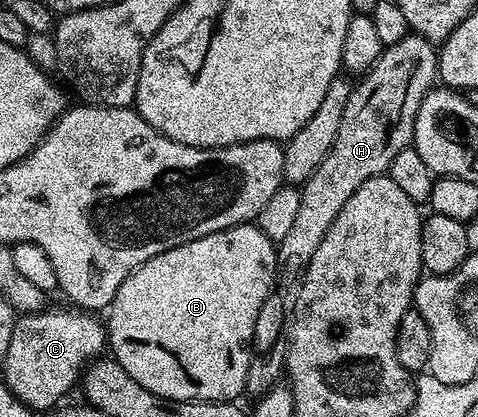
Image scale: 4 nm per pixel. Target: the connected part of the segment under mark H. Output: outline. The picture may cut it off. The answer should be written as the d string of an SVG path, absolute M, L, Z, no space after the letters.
M410 34L404 36L399 42L388 45L382 51L381 57L369 67L368 72L358 79L361 81L356 81L352 94L347 98L347 110L343 110L343 122L339 122L339 134L335 134L335 142L327 158L323 158L323 162L319 162L319 170L315 170L315 174L311 174L311 178L307 178L304 184L300 185L299 218L295 218L295 226L291 226L287 238L279 241L277 248L279 288L285 291L281 296L281 304L285 310L292 310L295 306L307 266L315 250L319 248L319 242L323 242L327 230L331 230L331 222L335 222L339 210L343 210L347 198L351 198L351 194L355 194L355 190L359 190L363 182L388 173L391 158L395 158L399 150L412 145L415 118L419 114L419 106L425 95L429 93L429 89L435 84L434 73L437 71L438 55L434 41L424 40L422 36Z

